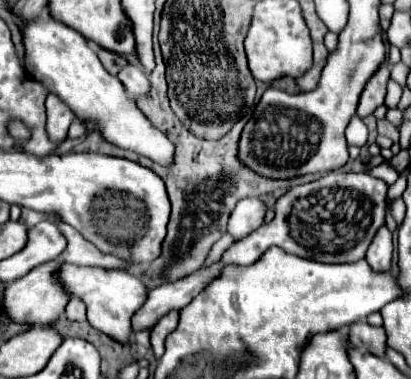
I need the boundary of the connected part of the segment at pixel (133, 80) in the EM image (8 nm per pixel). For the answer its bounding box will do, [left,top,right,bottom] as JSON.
[118,65,150,97]

